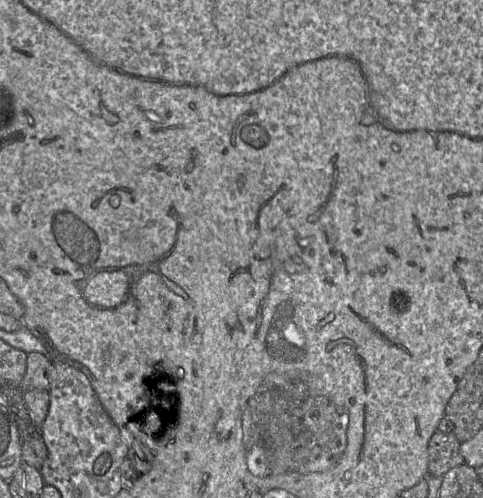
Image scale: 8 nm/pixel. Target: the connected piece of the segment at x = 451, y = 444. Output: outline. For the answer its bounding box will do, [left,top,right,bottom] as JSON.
[428,430,465,476]

